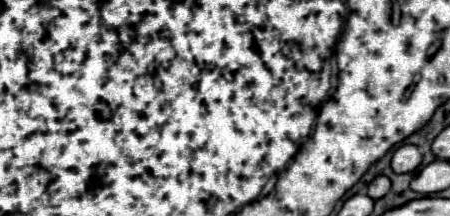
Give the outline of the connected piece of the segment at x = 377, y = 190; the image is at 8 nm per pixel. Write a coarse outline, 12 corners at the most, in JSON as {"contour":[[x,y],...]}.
{"contour":[[377,175],[369,183],[369,197],[381,199],[391,189],[385,175]]}

